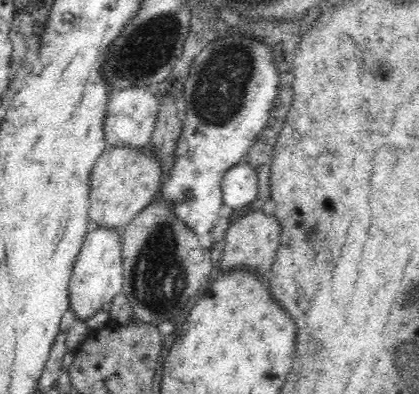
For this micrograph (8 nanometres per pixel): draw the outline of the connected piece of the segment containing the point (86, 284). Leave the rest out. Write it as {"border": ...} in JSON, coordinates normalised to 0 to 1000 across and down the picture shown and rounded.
{"border":[[[215,569],[189,647],[177,662],[167,708],[167,782],[184,799],[184,810],[203,817],[246,769],[265,766],[274,749],[291,744],[291,599],[289,581]]]}

